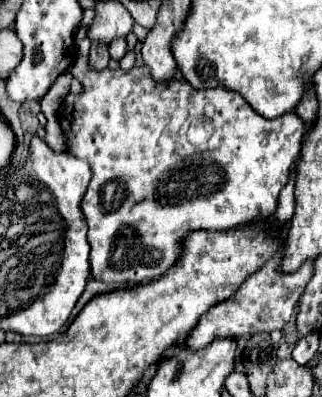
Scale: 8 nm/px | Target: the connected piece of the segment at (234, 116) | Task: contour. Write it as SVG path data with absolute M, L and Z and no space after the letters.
M78 57L76 63L72 65L70 73L84 85L84 91L80 95L70 95L64 101L62 113L60 113L60 123L62 123L64 135L66 135L66 149L72 155L88 161L90 169L92 169L92 181L90 181L88 191L82 199L82 213L88 223L88 241L92 247L90 273L94 279L114 281L114 283L130 283L130 285L148 283L150 279L156 279L162 273L166 273L166 269L176 263L176 257L178 257L176 245L188 231L196 231L200 225L202 225L202 229L210 229L210 231L226 231L232 227L240 227L244 223L254 223L258 219L266 219L276 211L278 193L288 181L292 163L302 149L302 137L306 133L304 123L296 113L286 113L284 117L278 117L278 119L264 119L236 91L230 91L224 87L194 89L182 79L174 79L168 85L160 85L160 83L152 81L146 67L132 67L128 73L124 73L120 69L116 69L116 71L104 69L100 73L94 73L88 69L88 57Z

